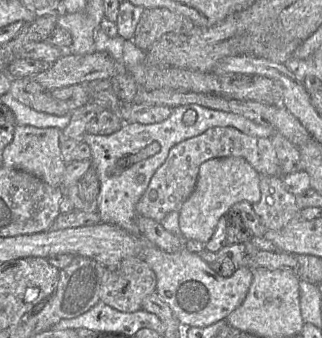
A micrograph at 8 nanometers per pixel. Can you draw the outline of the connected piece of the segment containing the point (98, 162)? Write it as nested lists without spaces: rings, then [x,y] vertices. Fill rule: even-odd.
[[[187,104],[173,107],[169,117],[157,123],[123,123],[123,125],[117,131],[108,135],[93,135],[85,132],[81,137],[81,141],[90,147],[91,166],[95,169],[99,179],[99,192],[96,198],[96,202],[101,222],[116,225],[135,237],[141,237],[139,228],[136,224],[136,217],[138,216],[135,210],[135,206],[146,190],[149,181],[155,171],[165,161],[169,150],[174,145],[191,137],[200,135],[209,128],[225,126],[235,127],[246,135],[260,138],[269,138],[274,133],[273,129],[259,125],[241,115],[206,108],[198,104]],[[187,110],[193,110],[196,112],[196,121],[193,125],[190,126],[185,125],[182,121],[183,114]]]

